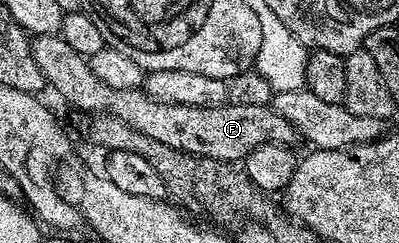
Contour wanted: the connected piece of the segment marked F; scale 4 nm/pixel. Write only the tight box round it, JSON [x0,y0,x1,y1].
[31,33,299,162]

